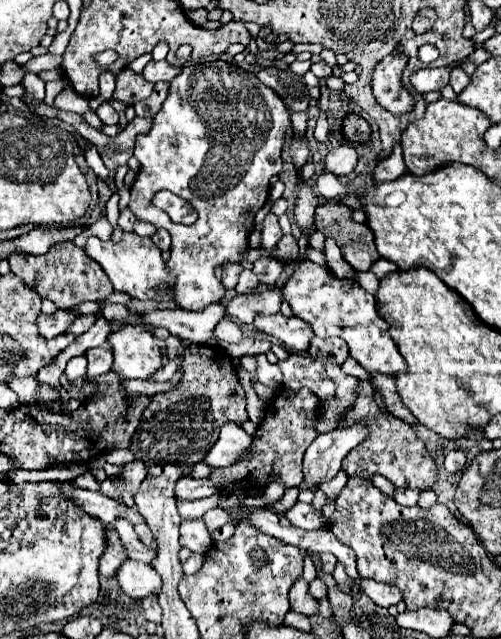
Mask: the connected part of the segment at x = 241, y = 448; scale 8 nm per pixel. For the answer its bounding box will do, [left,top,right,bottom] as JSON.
[203,422,251,468]

